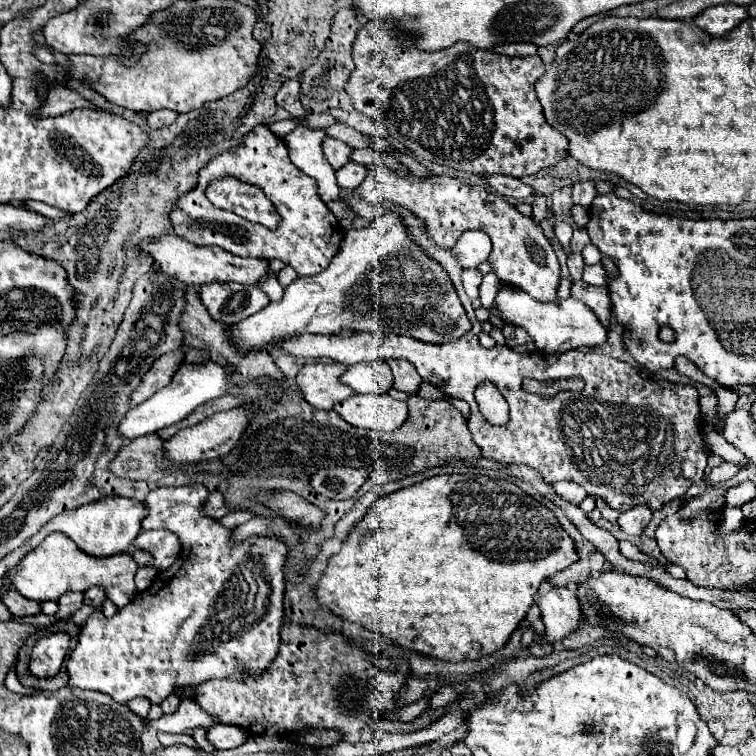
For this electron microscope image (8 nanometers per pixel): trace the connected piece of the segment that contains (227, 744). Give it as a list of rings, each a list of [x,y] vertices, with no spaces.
[[[215,724],[207,732],[207,740],[217,750],[229,750],[229,748],[239,748],[247,740],[247,734],[243,728],[235,724]]]

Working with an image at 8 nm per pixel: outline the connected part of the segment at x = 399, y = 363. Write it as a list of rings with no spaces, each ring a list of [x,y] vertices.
[[[391,360],[389,366],[391,366],[393,376],[395,376],[393,388],[405,392],[407,396],[419,394],[419,388],[421,388],[423,380],[421,380],[421,376],[415,372],[415,368],[407,360]]]

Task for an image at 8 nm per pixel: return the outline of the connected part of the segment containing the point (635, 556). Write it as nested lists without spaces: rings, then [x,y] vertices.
[[[619,541],[619,548],[621,553],[629,559],[642,562],[649,566],[658,566],[658,561],[655,558],[640,552],[638,547],[632,545],[632,543],[629,541]]]

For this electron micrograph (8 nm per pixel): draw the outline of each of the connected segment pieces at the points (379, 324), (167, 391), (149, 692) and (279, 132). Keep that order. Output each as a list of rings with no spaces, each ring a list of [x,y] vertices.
[[[395,214],[379,216],[363,230],[345,232],[339,252],[323,272],[297,278],[285,288],[279,302],[269,302],[255,316],[225,330],[237,354],[247,356],[249,352],[267,352],[275,344],[303,332],[327,336],[351,332],[353,322],[355,332],[401,334],[429,344],[451,342],[471,330],[471,322],[445,270],[407,238]]]
[[[207,360],[205,364],[181,364],[181,368],[175,372],[173,380],[169,386],[165,386],[163,390],[159,390],[155,396],[151,396],[149,400],[145,400],[143,404],[131,408],[127,412],[127,416],[123,416],[123,420],[117,426],[117,432],[123,440],[135,440],[139,436],[145,436],[149,432],[157,432],[165,426],[171,426],[179,420],[183,420],[187,414],[191,414],[199,404],[209,402],[213,398],[225,396],[227,390],[231,388],[229,380],[225,378],[225,370]]]
[[[203,484],[165,486],[147,494],[143,530],[171,530],[177,534],[183,550],[171,568],[159,572],[149,590],[138,593],[135,600],[117,610],[113,618],[95,612],[85,622],[77,646],[67,660],[69,686],[111,694],[119,704],[127,704],[135,696],[147,696],[159,704],[177,684],[197,686],[211,678],[239,678],[237,672],[243,668],[251,674],[259,674],[271,664],[277,654],[279,628],[283,624],[283,566],[289,548],[283,540],[267,536],[253,536],[241,544],[231,544],[233,530],[205,516],[203,506],[207,496],[209,490]]]
[[[289,118],[289,120],[279,120],[279,122],[269,124],[269,128],[271,128],[271,132],[275,132],[275,136],[283,138],[283,136],[287,136],[287,132],[291,132],[291,130],[299,128],[299,120],[295,120],[295,118]]]

